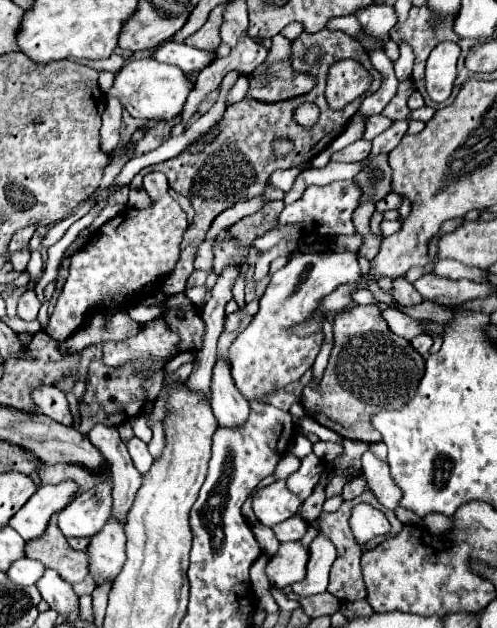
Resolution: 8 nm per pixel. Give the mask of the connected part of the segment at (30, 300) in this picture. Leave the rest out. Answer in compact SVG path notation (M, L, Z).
M27 289L19 299L17 317L21 317L23 321L35 321L37 313L39 313L39 307L41 307L41 301L39 301L35 289Z

